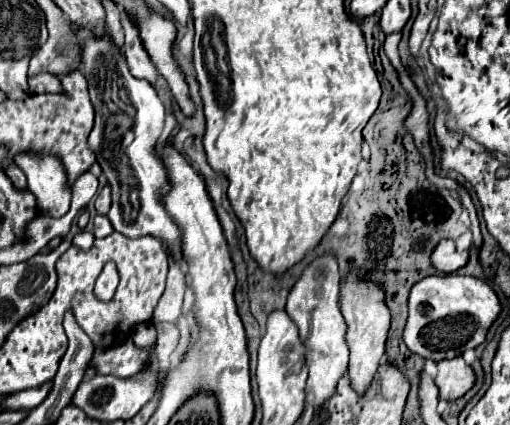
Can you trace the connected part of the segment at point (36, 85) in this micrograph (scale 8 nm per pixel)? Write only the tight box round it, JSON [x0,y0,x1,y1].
[29,74,59,94]

